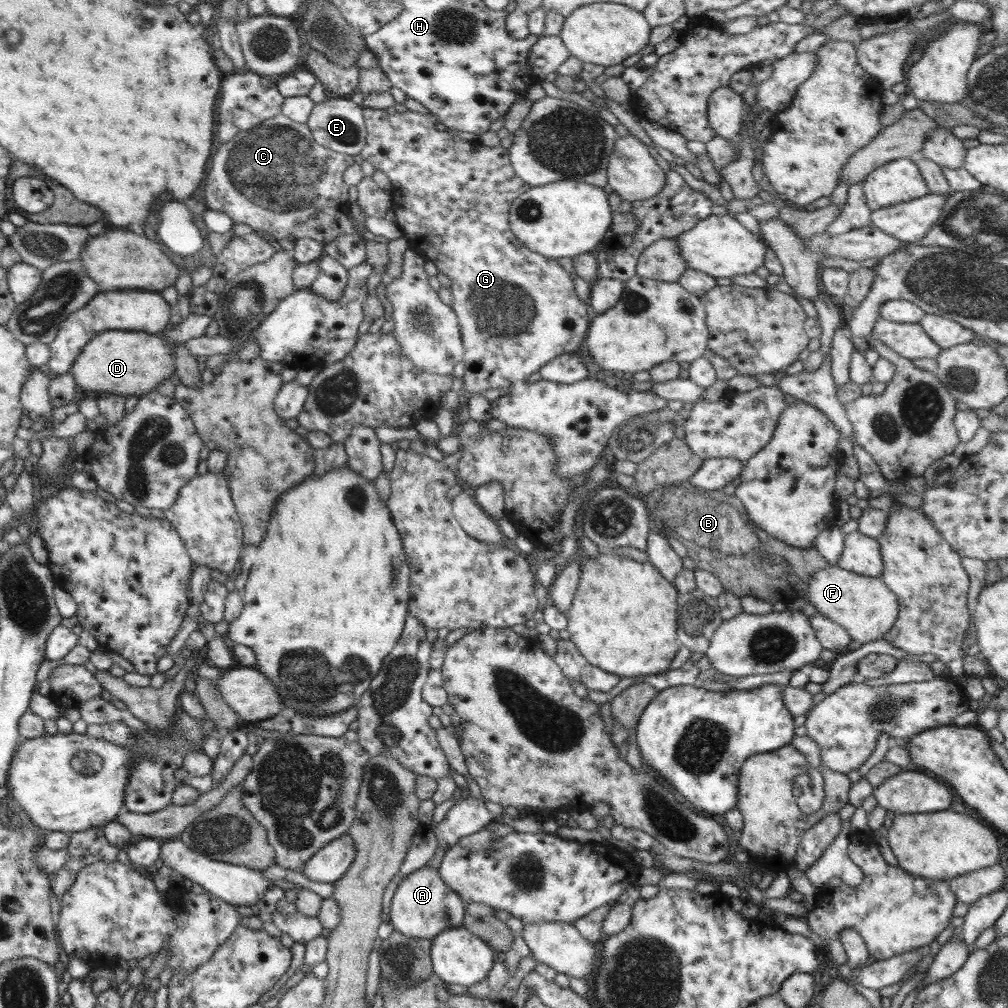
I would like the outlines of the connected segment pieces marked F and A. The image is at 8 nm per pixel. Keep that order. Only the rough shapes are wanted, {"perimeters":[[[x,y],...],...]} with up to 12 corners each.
{"perimeters":[[[816,571],[804,598],[862,644],[898,618],[880,577]],[[438,869],[410,872],[391,900],[390,923],[432,941],[462,927],[465,905]]]}

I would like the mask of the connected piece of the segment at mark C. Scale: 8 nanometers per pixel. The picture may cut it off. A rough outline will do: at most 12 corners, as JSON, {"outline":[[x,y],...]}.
{"outline":[[315,103],[220,144],[204,204],[276,240],[356,233]]}

